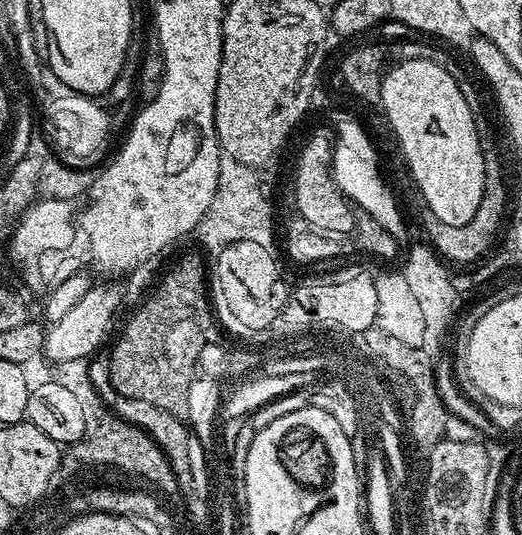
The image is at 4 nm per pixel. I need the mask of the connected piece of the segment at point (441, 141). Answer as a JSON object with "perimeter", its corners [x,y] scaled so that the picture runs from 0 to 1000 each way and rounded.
{"perimeter":[[[778,112],[743,133],[728,166],[726,196],[736,198],[736,213],[766,264],[766,280],[782,301],[782,318],[805,353],[816,383],[828,391],[826,406],[847,419],[883,422],[916,396],[927,357],[927,280],[920,275],[920,250],[912,245],[908,202],[885,179],[870,142],[854,135],[841,116],[824,112]]]}

